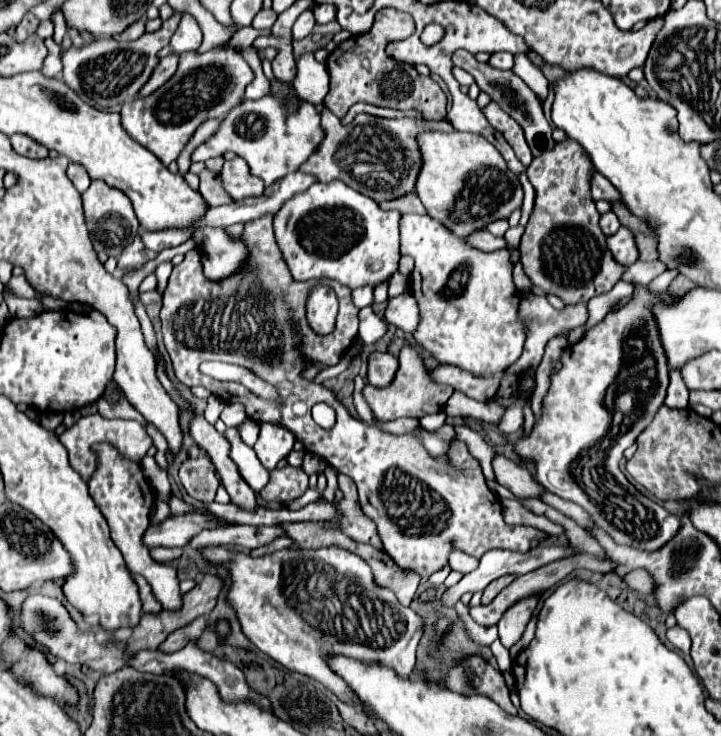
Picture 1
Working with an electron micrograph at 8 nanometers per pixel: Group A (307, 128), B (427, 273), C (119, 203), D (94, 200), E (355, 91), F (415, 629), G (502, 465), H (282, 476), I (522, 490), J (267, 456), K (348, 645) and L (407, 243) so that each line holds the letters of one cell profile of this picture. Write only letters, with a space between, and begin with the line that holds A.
A
B L
C D
E
F K
G I
H
J

